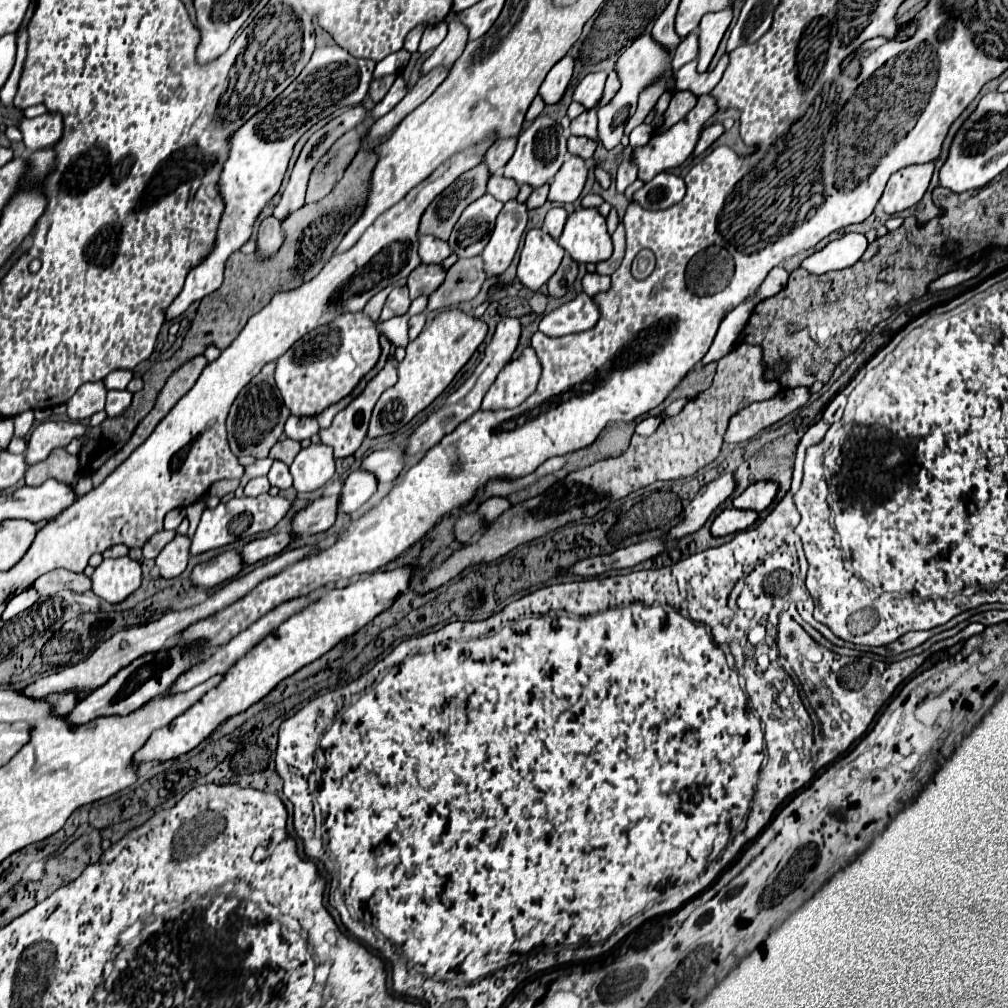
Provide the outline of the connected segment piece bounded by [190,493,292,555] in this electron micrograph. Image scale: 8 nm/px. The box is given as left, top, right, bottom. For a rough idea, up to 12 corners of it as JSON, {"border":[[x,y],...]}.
{"border":[[268,493],[206,509],[192,537],[200,555],[270,531],[292,507]]}

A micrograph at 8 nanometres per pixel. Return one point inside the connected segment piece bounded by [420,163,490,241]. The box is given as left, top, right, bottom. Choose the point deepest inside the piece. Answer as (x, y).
(445, 210)

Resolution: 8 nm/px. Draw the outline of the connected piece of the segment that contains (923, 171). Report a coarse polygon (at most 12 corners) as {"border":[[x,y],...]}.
{"border":[[912,165],[894,173],[880,207],[900,213],[916,205],[934,165]]}

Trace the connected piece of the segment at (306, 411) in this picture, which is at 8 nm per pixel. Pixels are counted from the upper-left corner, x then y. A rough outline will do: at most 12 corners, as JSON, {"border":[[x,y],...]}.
{"border":[[344,311],[276,361],[292,415],[316,417],[376,365],[376,323]]}

